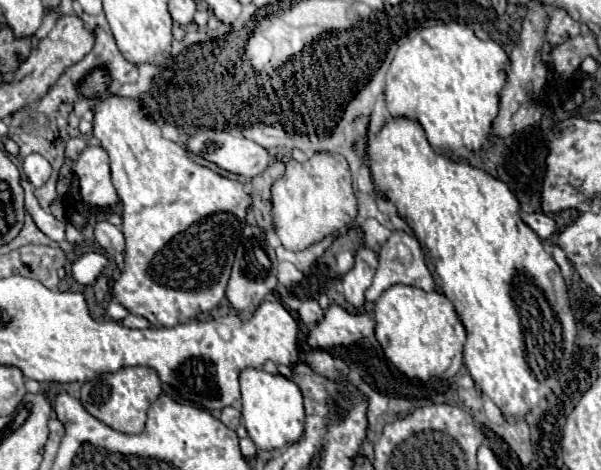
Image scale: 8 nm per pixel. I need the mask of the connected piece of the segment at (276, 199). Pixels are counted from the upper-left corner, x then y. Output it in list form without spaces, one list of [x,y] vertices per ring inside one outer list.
[[[314,153],[304,163],[290,159],[284,177],[272,187],[272,203],[276,235],[290,251],[308,249],[312,243],[318,243],[326,235],[348,225],[358,213],[348,163],[336,153]]]

